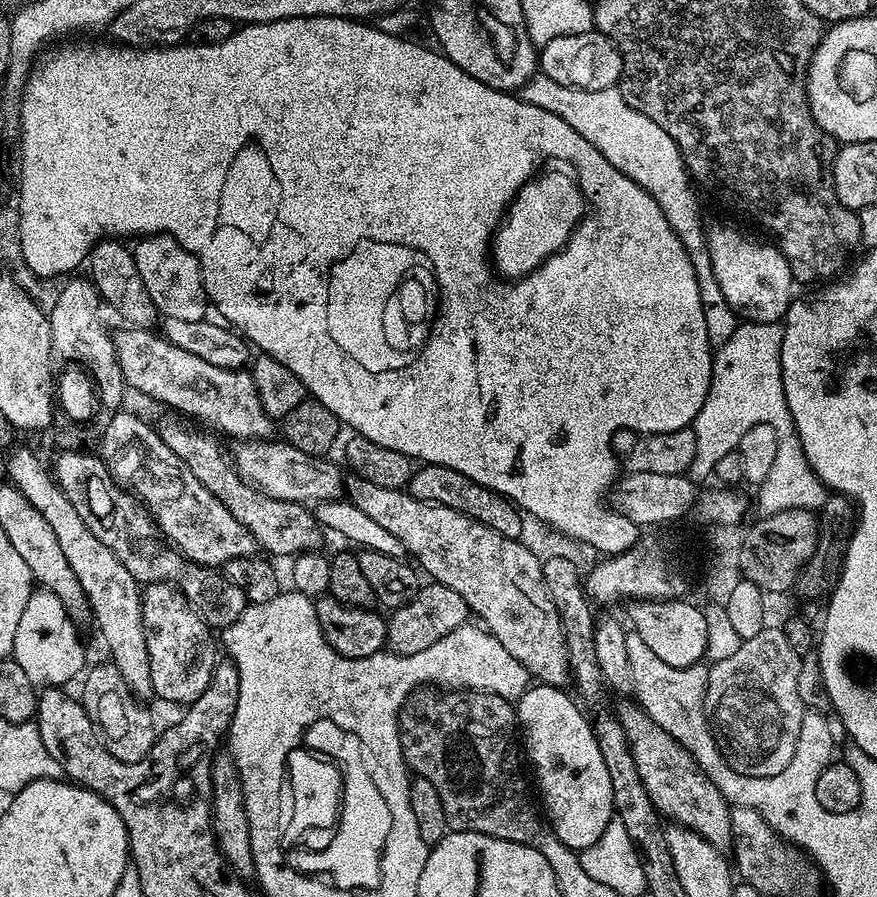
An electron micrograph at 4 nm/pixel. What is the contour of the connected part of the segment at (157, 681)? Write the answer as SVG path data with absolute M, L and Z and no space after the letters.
M211 631L204 636L148 636L146 650L150 650L150 678L152 691L172 704L193 704L212 681L218 657L212 649L214 636Z

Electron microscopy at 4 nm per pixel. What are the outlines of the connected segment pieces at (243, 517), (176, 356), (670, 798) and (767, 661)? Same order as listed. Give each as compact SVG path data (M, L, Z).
M168 420L164 425L159 425L158 431L162 442L166 442L166 446L179 458L180 463L190 470L190 474L194 474L198 482L202 482L202 486L206 486L206 490L210 490L210 494L218 498L218 502L222 502L222 506L226 506L226 510L230 510L230 514L234 514L234 518L253 536L257 545L269 552L269 557L291 558L301 552L311 552L321 547L322 529L316 523L311 507L270 498L253 484L247 484L236 473L233 461L224 457L219 444L210 436L191 432L176 420Z
M121 326L117 332L111 333L112 344L118 344L116 357L120 363L120 369L124 375L125 385L136 392L141 392L144 396L149 396L152 400L157 400L160 404L165 404L168 408L173 408L176 412L185 412L188 416L193 416L196 420L201 420L204 424L209 424L212 428L217 428L220 432L225 432L228 436L233 436L233 441L247 442L249 440L268 440L271 437L273 417L262 406L258 398L258 390L254 390L251 371L239 368L230 369L222 366L213 366L211 362L205 362L202 358L197 358L195 354L189 354L179 346L174 346L163 335L156 336L147 327Z
M630 702L618 712L618 719L628 735L642 786L646 786L646 794L650 794L661 817L668 819L669 816L673 825L692 828L718 849L731 849L734 844L732 808L722 790L718 790L716 783L696 765L696 759L688 749L666 734L666 730L662 730L662 726L658 726L658 722L654 722L636 702Z
M766 626L754 634L754 638L741 640L738 650L730 658L723 658L708 668L708 693L704 699L708 722L724 761L738 774L766 778L781 773L794 758L806 711L798 690L798 670L801 666L802 658L790 646L783 627Z

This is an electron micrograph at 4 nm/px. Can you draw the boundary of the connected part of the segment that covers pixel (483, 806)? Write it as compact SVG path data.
M440 690L413 692L400 710L400 745L404 763L417 777L428 780L430 786L438 790L451 831L477 832L519 844L532 844L541 835L542 816L533 789L532 792L528 789L528 780L520 769L522 748L518 743L513 701L491 694L487 700L475 700L472 695L467 690L452 690L447 694Z

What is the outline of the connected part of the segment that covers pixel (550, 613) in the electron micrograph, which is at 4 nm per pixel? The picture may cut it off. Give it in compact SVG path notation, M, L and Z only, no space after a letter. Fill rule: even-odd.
M355 474L349 477L346 498L378 526L390 530L402 542L405 553L412 555L411 559L425 573L428 571L435 583L456 591L469 613L526 666L529 677L553 686L569 683L566 642L546 590L541 557L536 557L524 542L506 538L464 512L419 500L406 490L374 486L374 482Z

